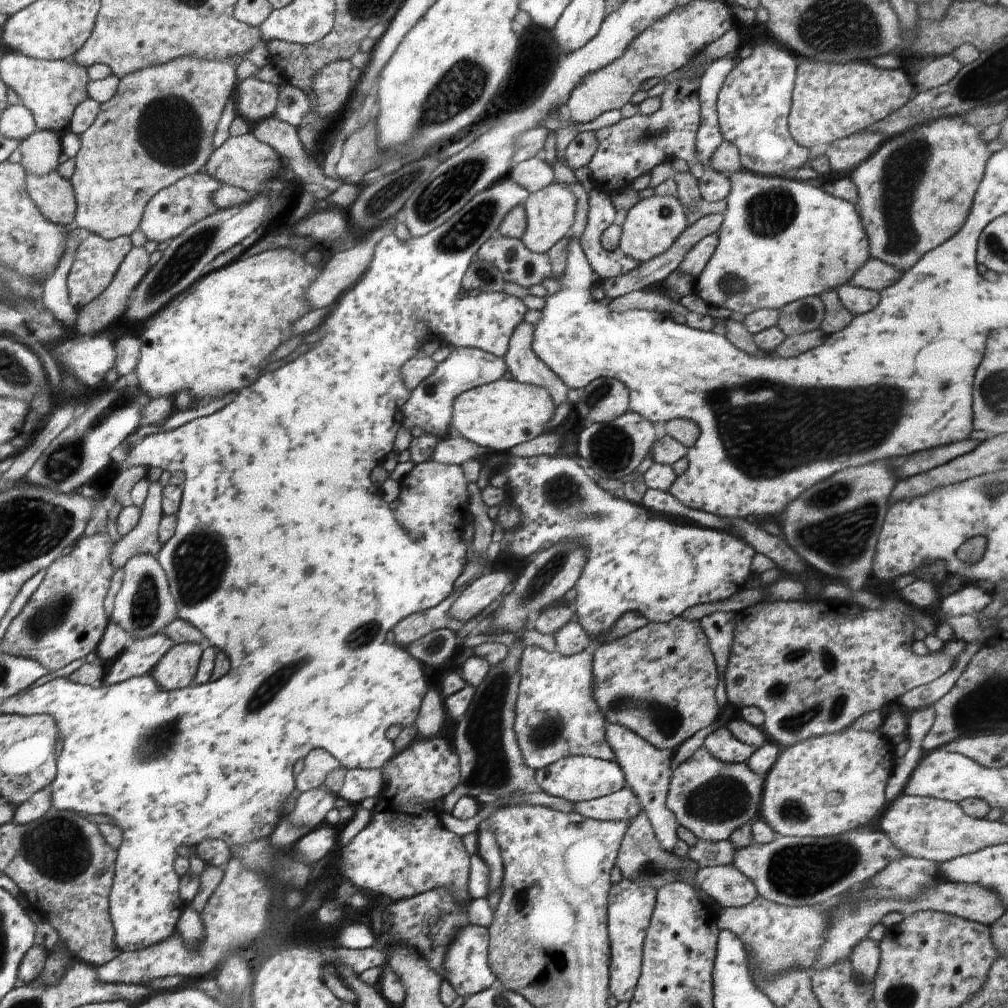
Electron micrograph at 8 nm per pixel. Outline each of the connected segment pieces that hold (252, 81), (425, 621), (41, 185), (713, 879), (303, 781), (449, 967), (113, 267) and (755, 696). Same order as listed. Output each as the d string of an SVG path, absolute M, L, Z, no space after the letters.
M255 74L237 83L234 90L238 115L246 117L251 124L275 116L278 104L278 86L258 80Z
M447 596L440 604L433 606L430 610L416 612L400 620L392 632L394 632L395 642L403 649L414 640L418 640L430 632L440 628L448 628L452 632L458 632L465 622L460 622L448 614L456 596Z
M48 172L46 176L26 174L27 190L34 204L54 224L73 226L76 212L76 199L72 183L58 174Z
M733 864L700 868L696 884L720 909L740 908L759 895L750 878L746 878Z
M314 749L304 757L302 772L295 778L295 786L301 793L320 788L326 776L336 769L344 769L327 750Z
M472 923L466 924L464 928L458 930L458 934L454 936L454 940L448 946L446 952L446 960L444 960L444 970L447 980L454 988L457 997L468 998L490 988L494 981L497 980L488 962L488 946L490 942L489 930L480 925Z
M91 234L77 247L77 257L74 268L68 274L67 286L70 304L79 310L88 303L92 303L98 295L108 290L110 283L116 278L121 268L124 256L129 254L133 246L129 236L122 236L114 239Z
M889 596L886 600L882 600L882 604L880 604L880 608L866 608L861 607L859 604L846 602L846 601L837 601L837 600L828 600L828 598L821 598L820 600L804 600L804 599L798 599L798 600L790 600L790 601L774 601L765 599L761 602L758 602L754 604L753 606L748 606L747 608L743 608L741 611L736 611L734 613L734 628L732 628L732 646L730 646L730 658L728 658L728 664L726 664L726 674L724 677L724 684L726 684L726 694L727 699L729 700L729 704L732 705L736 711L739 710L741 707L756 707L760 708L762 712L764 713L765 719L763 722L763 731L766 735L766 738L770 740L771 742L774 742L776 744L780 744L782 746L791 747L795 744L798 744L799 742L802 742L803 740L808 740L808 738L814 738L817 736L832 734L835 732L840 732L841 730L844 730L845 728L848 728L851 726L851 724L854 722L854 720L860 718L860 716L865 715L869 712L874 712L875 710L881 710L883 706L886 706L886 704L890 702L894 702L895 700L899 700L899 698L906 694L909 690L914 690L917 686L922 686L925 684L928 684L929 682L932 682L936 680L937 678L940 678L940 676L944 676L944 674L947 674L952 668L952 664L954 664L954 658L952 656L948 656L946 654L946 651L940 651L940 652L931 652L926 655L918 655L912 651L912 644L915 642L914 639L914 632L916 629L918 629L918 620L914 620L914 616L920 616L922 615L922 612L919 612L915 607L911 607L908 603L903 601L900 597L894 597L893 599Z

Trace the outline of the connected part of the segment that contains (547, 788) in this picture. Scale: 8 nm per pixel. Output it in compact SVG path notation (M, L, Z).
M569 756L553 762L546 768L536 770L534 782L542 792L578 804L618 792L624 788L626 778L616 760L608 762L594 757Z

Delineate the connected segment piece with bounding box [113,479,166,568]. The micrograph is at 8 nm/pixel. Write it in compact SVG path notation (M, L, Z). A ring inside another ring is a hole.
M165 480L149 484L145 501L141 506L141 519L136 528L114 543L114 568L122 568L130 558L138 554L150 554L150 556L159 554L163 546L159 538L159 524L163 517L161 502Z

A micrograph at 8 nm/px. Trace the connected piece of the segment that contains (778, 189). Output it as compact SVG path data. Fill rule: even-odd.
M744 168L738 172L728 174L728 180L730 180L730 194L728 194L724 201L727 203L727 208L723 223L717 232L718 244L703 272L697 277L696 294L710 307L728 308L728 310L732 310L734 313L740 312L745 316L758 309L779 310L791 302L804 299L805 297L820 296L826 290L837 290L839 286L848 284L850 278L870 260L870 244L862 226L857 205L850 204L850 202L846 202L846 200L841 198L836 198L829 193L826 186L816 187L812 186L812 184L806 184L804 181L790 179L789 177L764 177Z

